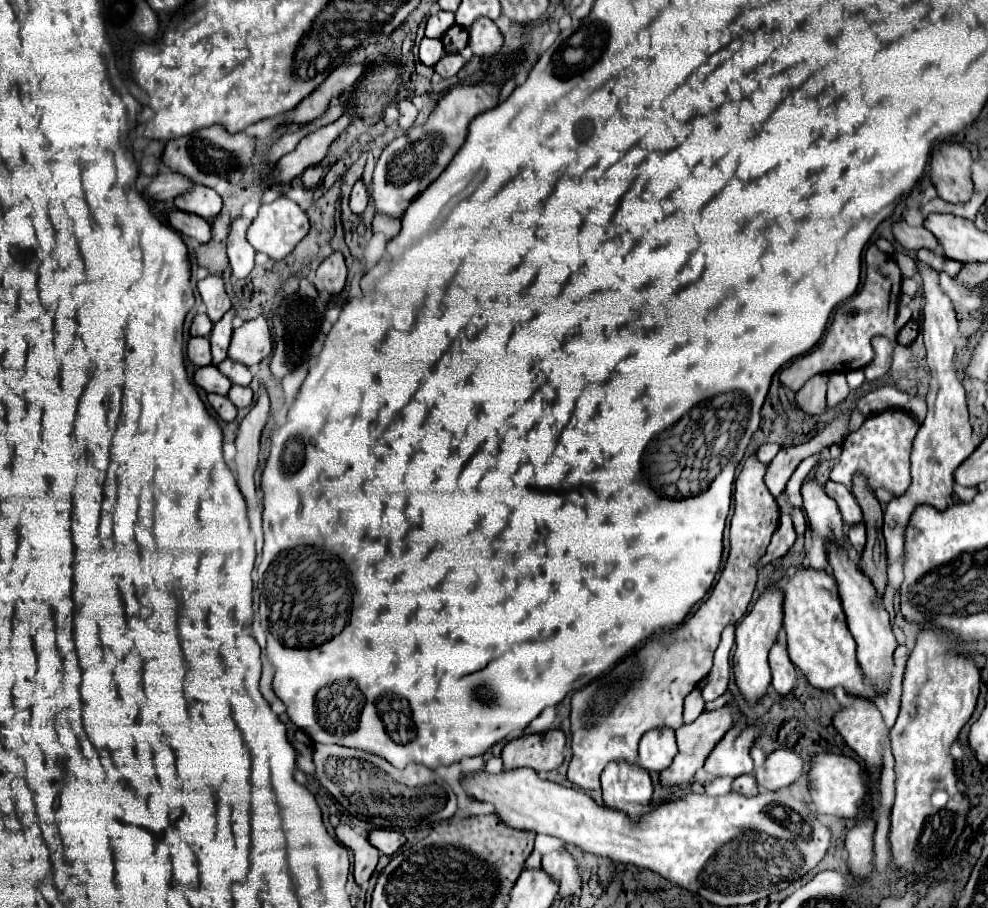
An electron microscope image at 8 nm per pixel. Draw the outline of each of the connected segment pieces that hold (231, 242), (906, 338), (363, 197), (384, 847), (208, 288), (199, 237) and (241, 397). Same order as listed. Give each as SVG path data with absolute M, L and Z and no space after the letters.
M245 216L235 218L233 224L231 224L231 232L229 232L229 238L227 238L227 254L229 254L233 278L245 278L253 270L255 250L245 238L249 224L251 224L251 220L245 218Z
M909 320L909 322L901 328L901 332L899 332L899 336L897 336L899 344L909 346L909 344L917 338L917 332L919 332L919 322L917 322L917 320Z
M359 180L355 186L353 186L353 192L351 192L351 200L349 200L349 208L355 212L355 214L361 214L365 210L369 202L369 194L367 194L367 188L365 184Z
M373 830L369 834L369 842L379 852L391 856L391 854L395 854L405 844L405 836L401 832L395 832L395 830Z
M207 276L197 282L197 290L201 294L203 304L207 306L207 316L215 324L221 320L221 316L231 308L231 300L225 294L223 280L219 276Z
M173 208L167 212L167 220L177 232L195 238L201 244L209 242L209 238L211 238L211 226L197 214L189 214L189 212L181 212L181 210Z
M231 386L227 398L233 402L235 408L245 408L253 402L253 392L249 386Z

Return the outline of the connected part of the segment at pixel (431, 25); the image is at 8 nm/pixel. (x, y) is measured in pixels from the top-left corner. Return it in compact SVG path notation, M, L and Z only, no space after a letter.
M439 12L435 16L429 16L427 20L427 28L425 28L425 36L427 38L441 38L451 26L455 24L453 12Z

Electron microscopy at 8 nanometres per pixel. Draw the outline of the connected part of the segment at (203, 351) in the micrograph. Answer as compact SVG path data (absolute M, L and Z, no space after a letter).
M191 338L187 342L187 358L193 366L209 366L211 352L209 352L209 338Z

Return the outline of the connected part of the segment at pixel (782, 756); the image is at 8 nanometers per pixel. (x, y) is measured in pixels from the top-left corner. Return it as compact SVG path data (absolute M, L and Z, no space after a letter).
M775 750L767 756L765 768L755 772L757 784L767 790L781 790L805 772L805 760L795 750Z

